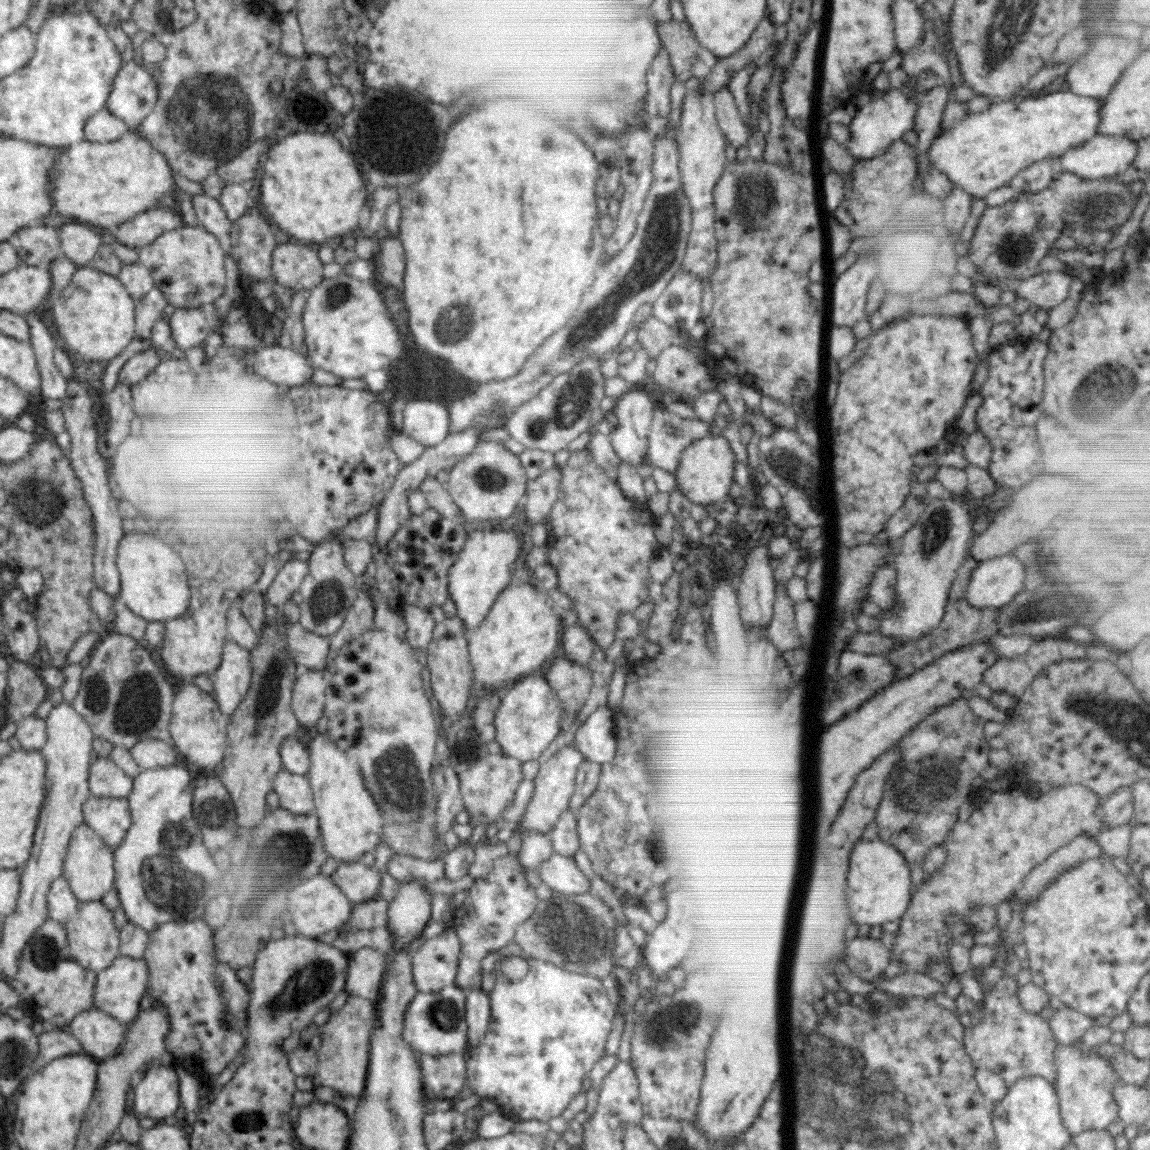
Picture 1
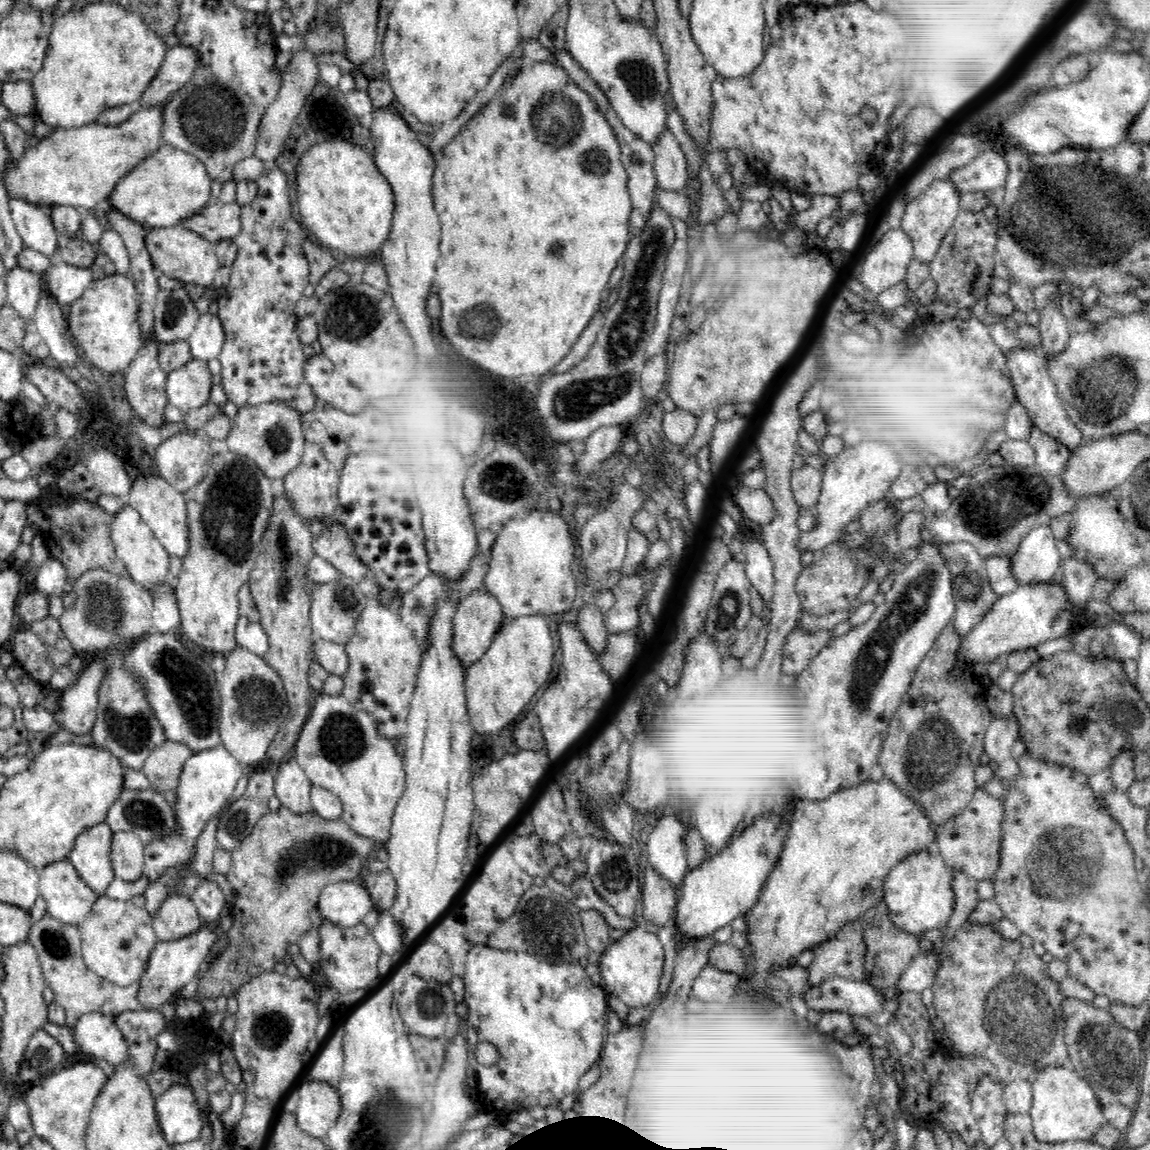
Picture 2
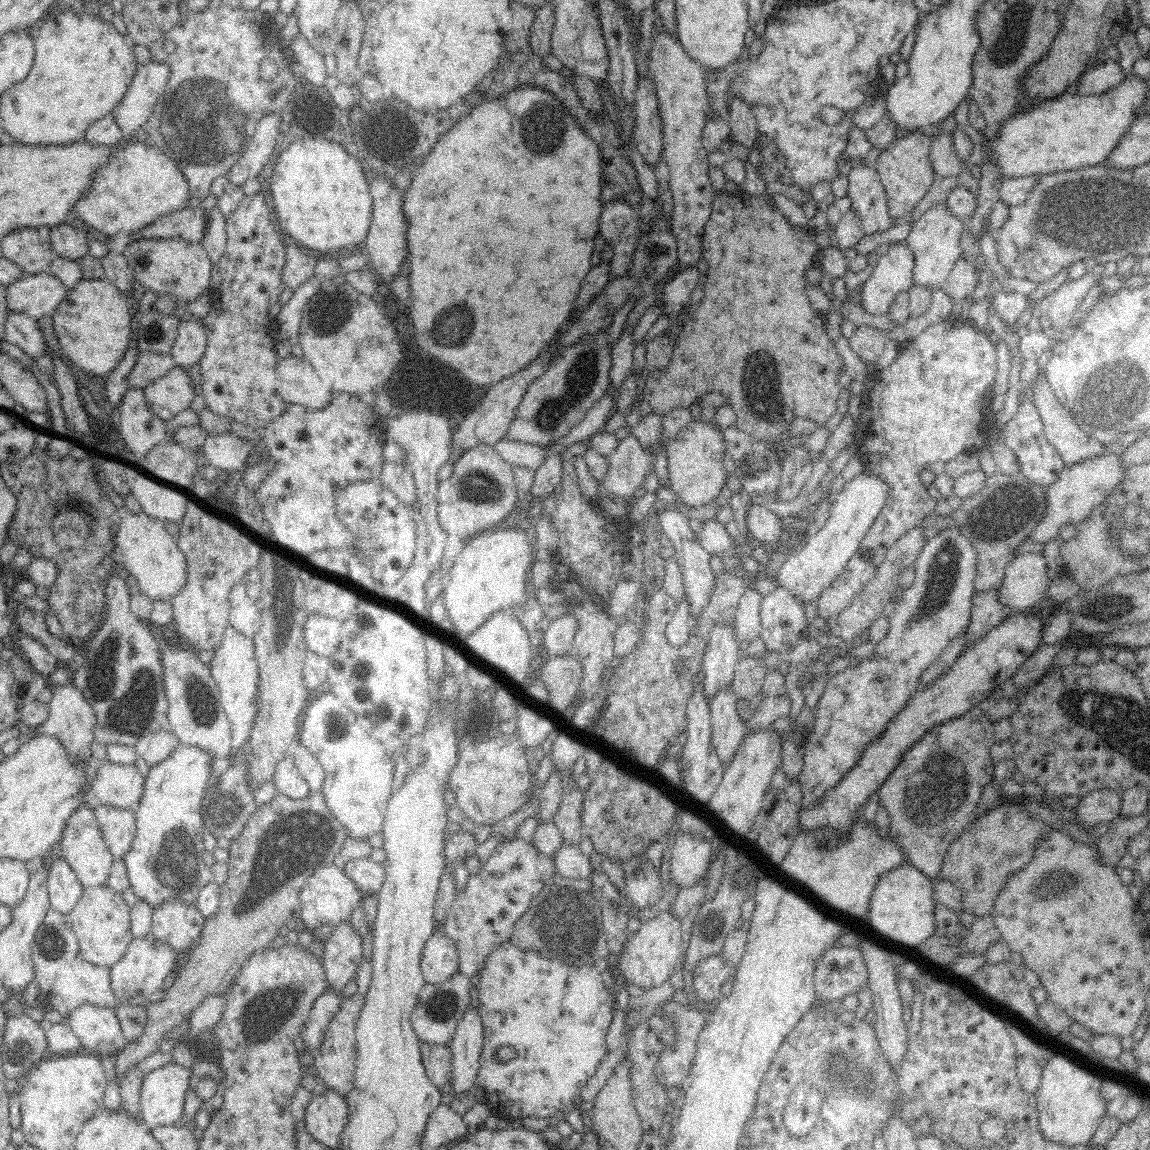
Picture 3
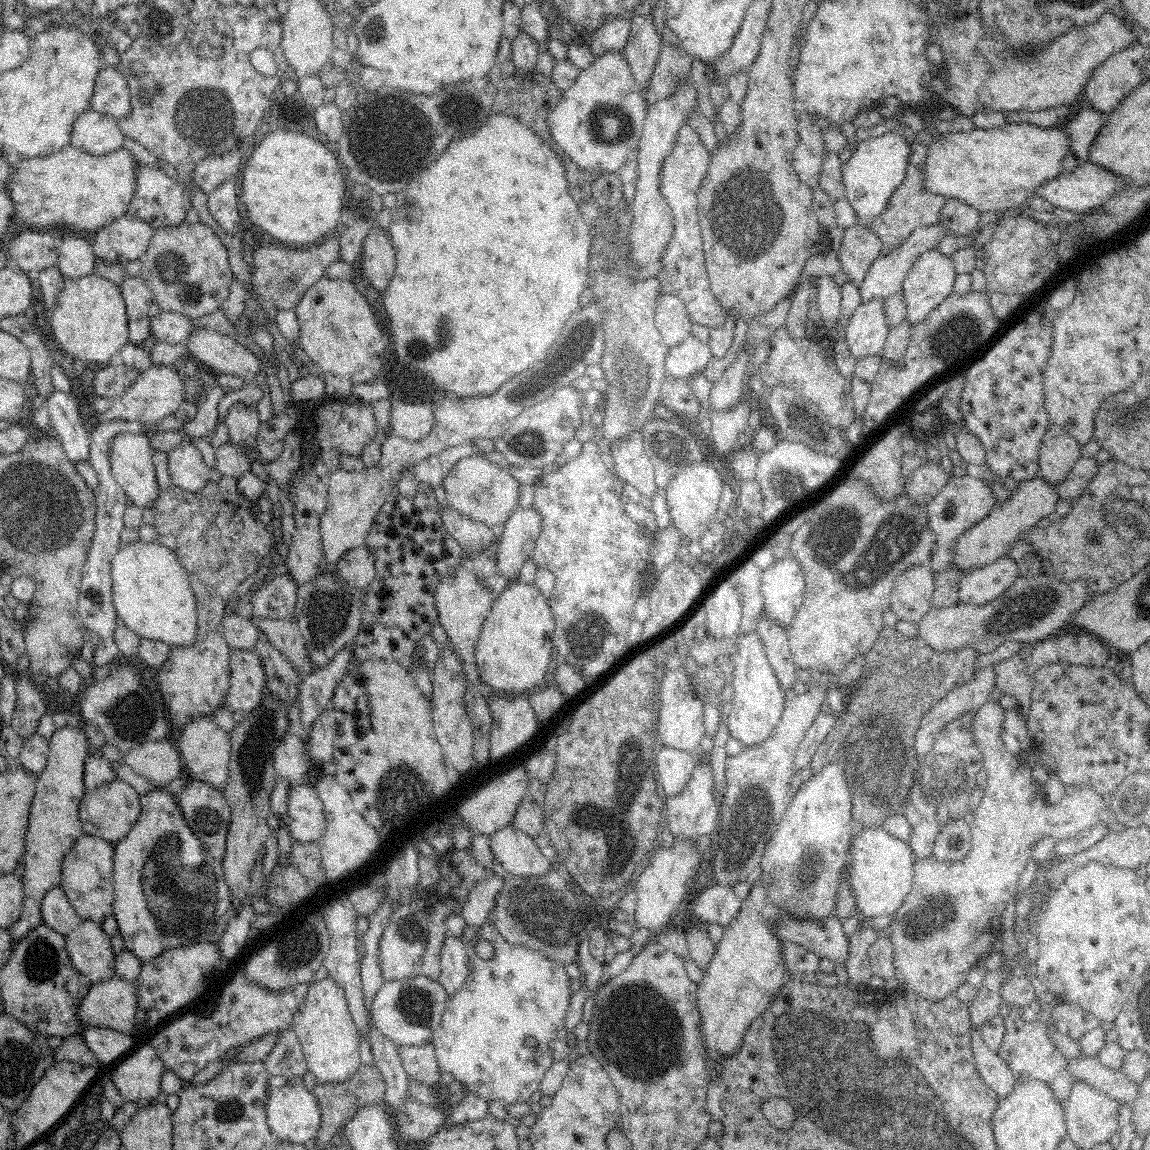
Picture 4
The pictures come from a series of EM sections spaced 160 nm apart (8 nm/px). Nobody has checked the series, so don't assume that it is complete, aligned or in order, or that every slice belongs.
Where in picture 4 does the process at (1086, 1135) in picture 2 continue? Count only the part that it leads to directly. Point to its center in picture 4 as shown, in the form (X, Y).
(1028, 1123)

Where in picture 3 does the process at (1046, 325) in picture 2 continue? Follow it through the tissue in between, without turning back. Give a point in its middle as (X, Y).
(1061, 306)

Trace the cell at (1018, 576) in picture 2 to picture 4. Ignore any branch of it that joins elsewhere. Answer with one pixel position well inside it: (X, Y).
(980, 587)

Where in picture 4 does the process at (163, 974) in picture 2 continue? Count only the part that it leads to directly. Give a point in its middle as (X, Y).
(112, 1005)

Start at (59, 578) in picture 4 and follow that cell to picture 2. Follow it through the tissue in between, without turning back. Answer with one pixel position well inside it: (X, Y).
(80, 538)

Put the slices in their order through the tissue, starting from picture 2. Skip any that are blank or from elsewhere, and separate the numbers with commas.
2, 3, 1, 4

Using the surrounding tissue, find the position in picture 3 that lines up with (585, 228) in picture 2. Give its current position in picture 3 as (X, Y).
(573, 224)

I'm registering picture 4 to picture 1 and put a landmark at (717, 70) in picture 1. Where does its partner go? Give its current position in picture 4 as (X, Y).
(706, 77)

